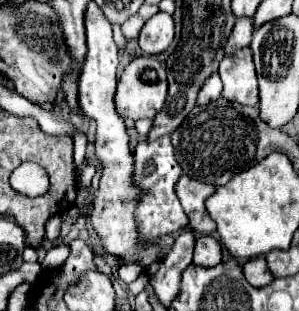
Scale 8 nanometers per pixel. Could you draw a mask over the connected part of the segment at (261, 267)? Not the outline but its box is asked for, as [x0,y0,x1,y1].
[242,258,272,288]

